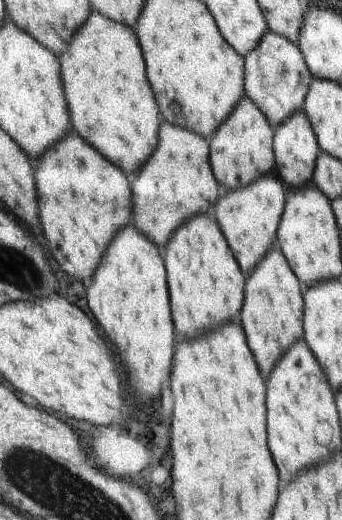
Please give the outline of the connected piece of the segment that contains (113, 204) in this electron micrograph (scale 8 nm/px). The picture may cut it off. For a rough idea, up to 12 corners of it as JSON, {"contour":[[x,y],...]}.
{"contour":[[69,133],[36,161],[55,259],[88,284],[133,223],[130,175]]}

